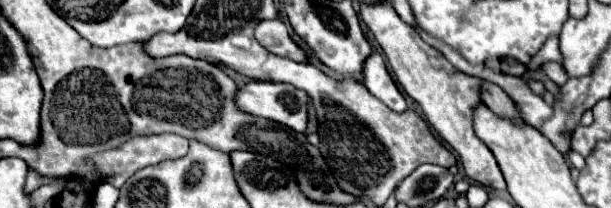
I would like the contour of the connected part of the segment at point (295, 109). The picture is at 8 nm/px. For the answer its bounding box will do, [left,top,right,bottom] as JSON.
[236,80,308,132]

